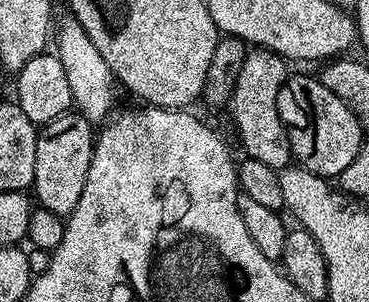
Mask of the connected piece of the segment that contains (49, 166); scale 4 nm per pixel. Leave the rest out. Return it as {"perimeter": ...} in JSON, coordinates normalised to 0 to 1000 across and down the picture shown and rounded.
{"perimeter":[[[209,368],[163,381],[152,394],[141,394],[141,407],[103,427],[98,579],[87,639],[98,666],[98,649],[103,649],[100,675],[111,689],[141,699],[176,725],[190,715],[206,672],[217,672],[217,632],[228,632],[238,553],[255,510],[257,450],[257,417],[236,387],[225,387]]]}

